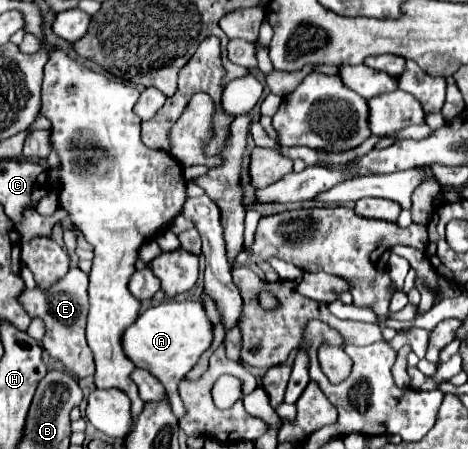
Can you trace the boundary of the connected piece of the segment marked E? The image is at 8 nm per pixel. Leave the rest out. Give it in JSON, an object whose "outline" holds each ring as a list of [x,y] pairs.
{"outline":[[[78,267],[70,269],[66,277],[62,277],[50,291],[26,289],[22,293],[22,305],[26,307],[30,317],[42,317],[46,321],[46,335],[42,339],[42,347],[56,359],[66,365],[66,371],[78,379],[88,379],[94,375],[94,359],[92,351],[86,343],[86,311],[88,311],[88,275]]]}

